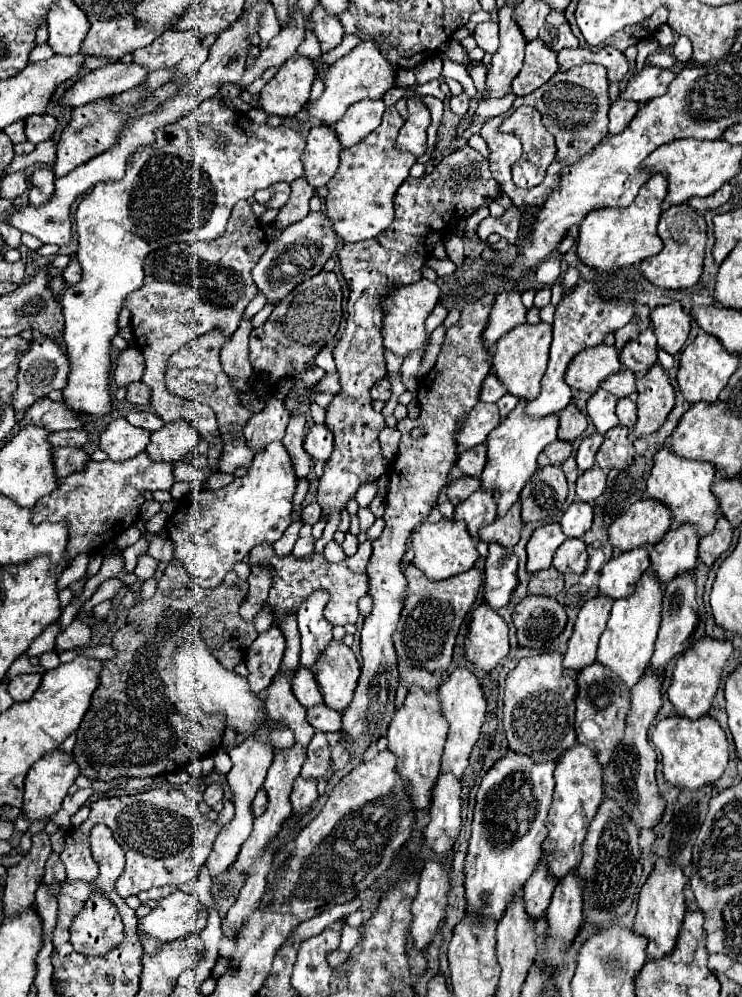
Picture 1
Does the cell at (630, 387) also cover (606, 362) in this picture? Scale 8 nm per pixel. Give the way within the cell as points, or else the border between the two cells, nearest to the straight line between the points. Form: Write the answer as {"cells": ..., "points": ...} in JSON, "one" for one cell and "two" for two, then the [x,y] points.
{"cells":"two","points":[[600,387],[600,384],[604,380],[606,380],[608,376],[621,372],[623,370],[623,367]]}

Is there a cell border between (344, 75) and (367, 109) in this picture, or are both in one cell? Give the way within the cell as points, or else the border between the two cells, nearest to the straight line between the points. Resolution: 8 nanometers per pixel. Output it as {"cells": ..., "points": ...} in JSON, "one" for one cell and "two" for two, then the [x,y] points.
{"cells":"two","points":[[333,126],[338,120],[342,119],[342,116],[352,104],[363,99],[382,98]]}

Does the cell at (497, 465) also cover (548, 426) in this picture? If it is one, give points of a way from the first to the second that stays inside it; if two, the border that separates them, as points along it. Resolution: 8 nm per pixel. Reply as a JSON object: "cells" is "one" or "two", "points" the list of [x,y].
{"cells":"one","points":[[517,449]]}

